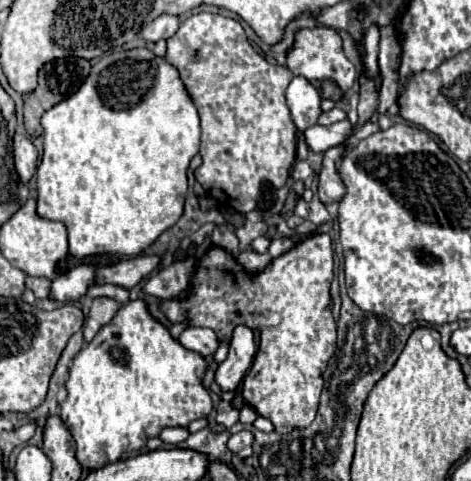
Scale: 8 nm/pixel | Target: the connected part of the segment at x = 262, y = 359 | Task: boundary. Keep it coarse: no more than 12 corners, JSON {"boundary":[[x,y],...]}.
{"boundary":[[211,246],[171,324],[261,344],[243,398],[275,432],[315,418],[337,332],[333,246],[255,274]]}

